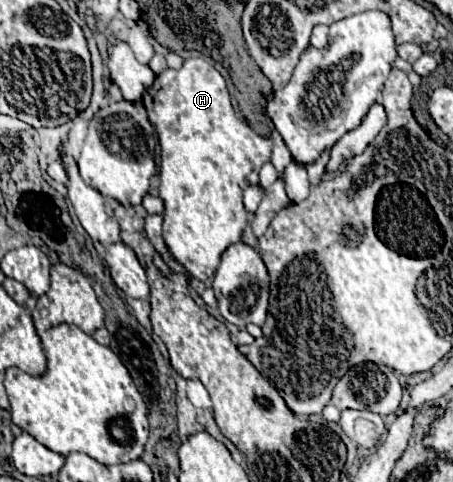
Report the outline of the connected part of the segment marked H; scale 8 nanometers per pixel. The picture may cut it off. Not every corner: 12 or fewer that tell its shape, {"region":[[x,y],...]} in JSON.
{"region":[[203,59],[143,93],[163,237],[205,283],[241,241],[249,145]]}

